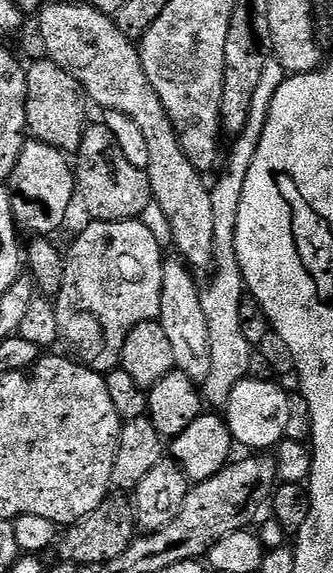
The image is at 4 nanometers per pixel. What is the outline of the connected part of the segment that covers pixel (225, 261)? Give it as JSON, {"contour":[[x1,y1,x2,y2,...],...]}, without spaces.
{"contour":[[271,63,264,67,264,70,261,74,261,78,259,80,259,84,254,93,254,97,252,97,252,105,250,107,250,113,248,115,247,124,244,127,242,133,235,138,235,141,233,142,235,143,235,145,232,146,231,149,229,146,228,156,225,158,224,168,221,170,221,173,223,172,222,178,220,178,219,181,215,183,215,185,212,185,212,188,210,189,210,198,212,199,212,215,216,215,216,243,214,244,214,267,212,270,212,276,214,276,214,278,211,279,210,286,208,286,207,289,205,286,205,288,201,290,201,294,202,306,204,307,204,319,208,319,208,335,210,336,210,346,212,347,212,371,208,375,208,379,206,380,206,382,204,382,204,397,205,400,209,402,209,404,211,401,212,404,218,405,214,407,225,406,226,401,232,395,232,387,236,387,236,383,240,383,241,381,243,381,247,377,247,373,249,371,249,359,252,352,252,347,248,343,248,339,244,339,244,335,240,331,240,303,242,302,244,296,244,282,242,279,242,268,240,267,240,259,238,258,238,232,236,231,236,219,238,218,238,212,240,211,240,199,244,195,244,179,248,179,248,167,252,167,252,159,256,159,256,147,260,147,260,139,263,138,264,129,265,127,267,127,267,119,268,115,270,114,272,99,275,98,276,91,278,91,280,86,283,85,285,78,286,72,282,65,279,65,277,63]]}

